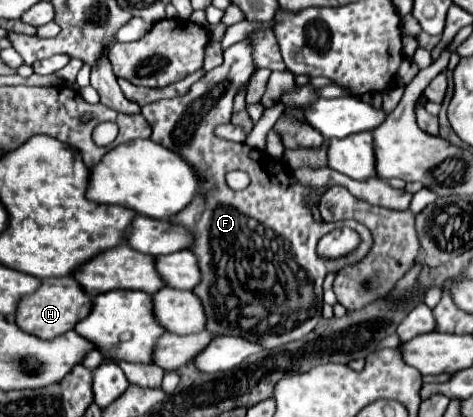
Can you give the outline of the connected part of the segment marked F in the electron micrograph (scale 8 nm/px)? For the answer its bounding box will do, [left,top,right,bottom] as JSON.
[144,41,372,349]

